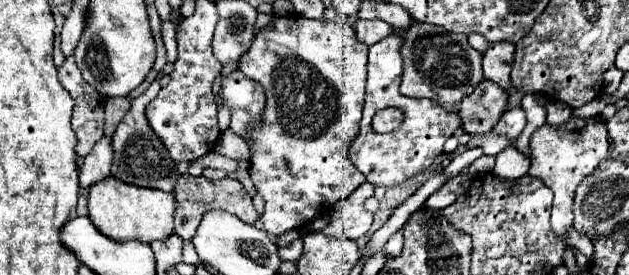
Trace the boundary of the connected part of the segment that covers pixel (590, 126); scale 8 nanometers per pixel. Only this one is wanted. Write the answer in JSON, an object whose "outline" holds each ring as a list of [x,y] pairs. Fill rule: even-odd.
{"outline":[[[571,115],[567,125],[541,125],[531,135],[531,167],[529,175],[541,179],[553,193],[553,209],[551,209],[551,227],[561,241],[567,243],[571,225],[573,225],[573,197],[577,185],[595,171],[595,167],[609,153],[609,133],[605,121],[597,117],[577,117]]]}

